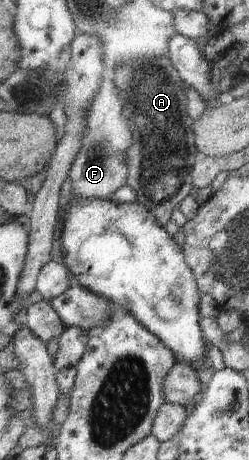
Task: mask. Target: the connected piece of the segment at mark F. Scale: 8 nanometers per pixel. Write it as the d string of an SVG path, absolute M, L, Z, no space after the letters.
M112 75L106 76L101 83L99 95L87 113L87 131L70 171L73 197L76 199L111 199L128 183L129 163L127 156L133 147L133 131L123 115L125 107Z

